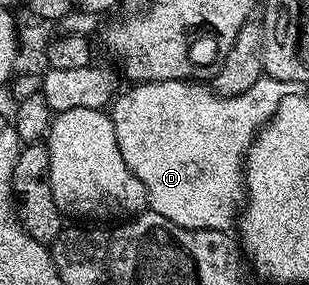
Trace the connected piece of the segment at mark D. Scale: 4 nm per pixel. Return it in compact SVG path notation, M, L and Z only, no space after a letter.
M263 77L256 81L256 85L252 85L252 89L248 89L244 93L239 95L219 95L211 90L209 86L206 86L207 88L201 87L198 83L190 82L189 78L184 78L156 81L155 83L133 84L129 88L131 91L126 91L123 95L121 92L113 100L112 108L114 107L114 111L111 110L109 112L109 117L114 123L116 145L120 145L120 157L124 157L124 165L128 165L128 169L132 169L132 173L136 173L136 177L144 185L149 210L168 217L168 221L172 221L189 231L226 231L235 226L236 212L244 199L244 156L250 150L250 145L253 143L255 135L266 126L267 119L272 118L276 113L280 101L288 93L288 87L287 84L281 83L278 79Z

